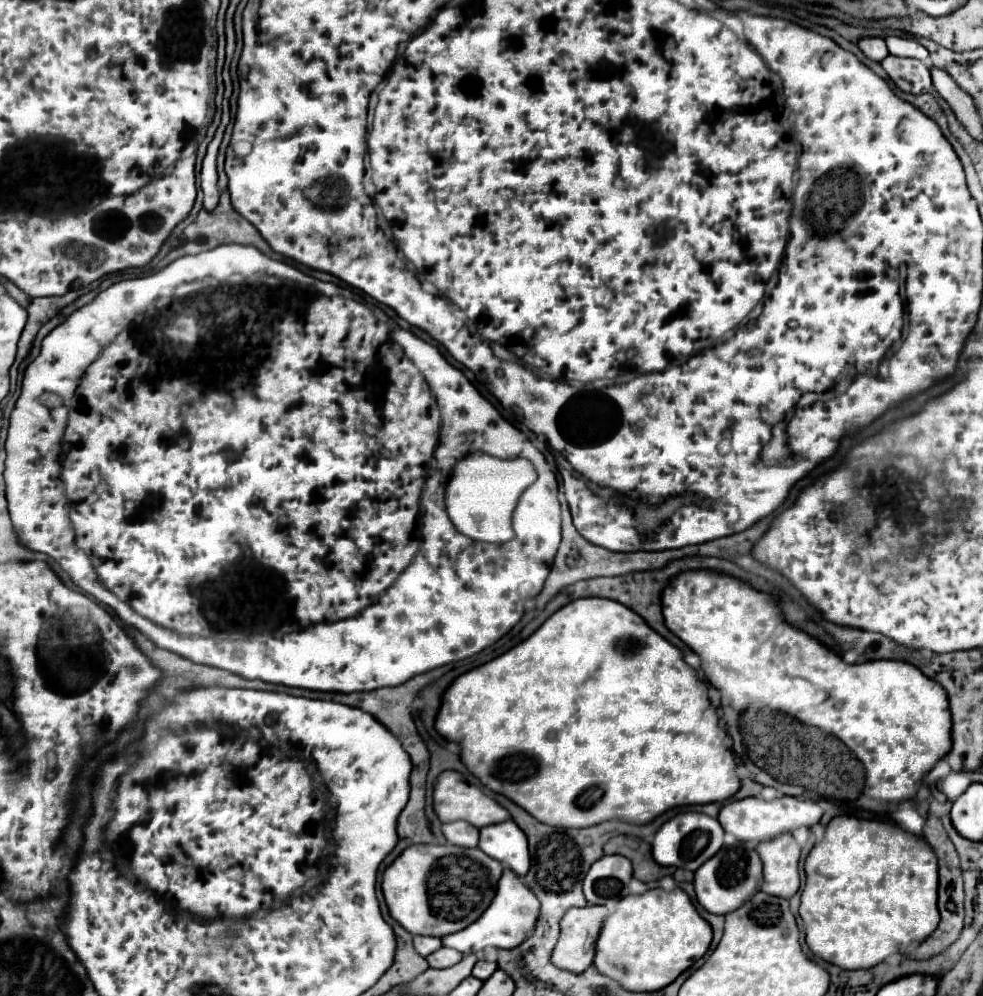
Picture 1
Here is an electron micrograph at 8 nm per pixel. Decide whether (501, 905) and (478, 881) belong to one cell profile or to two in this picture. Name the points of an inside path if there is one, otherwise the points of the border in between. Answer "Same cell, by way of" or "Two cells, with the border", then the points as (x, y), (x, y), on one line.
Two cells, with the border (441, 938), (465, 929), (465, 927), (468, 927), (481, 917), (485, 909), (491, 904), (493, 897), (495, 897), (498, 882), (502, 877), (504, 868)

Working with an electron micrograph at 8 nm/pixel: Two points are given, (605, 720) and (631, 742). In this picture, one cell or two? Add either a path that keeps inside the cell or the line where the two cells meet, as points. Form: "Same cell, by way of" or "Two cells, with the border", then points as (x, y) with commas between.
Same cell, by way of (628, 745)

